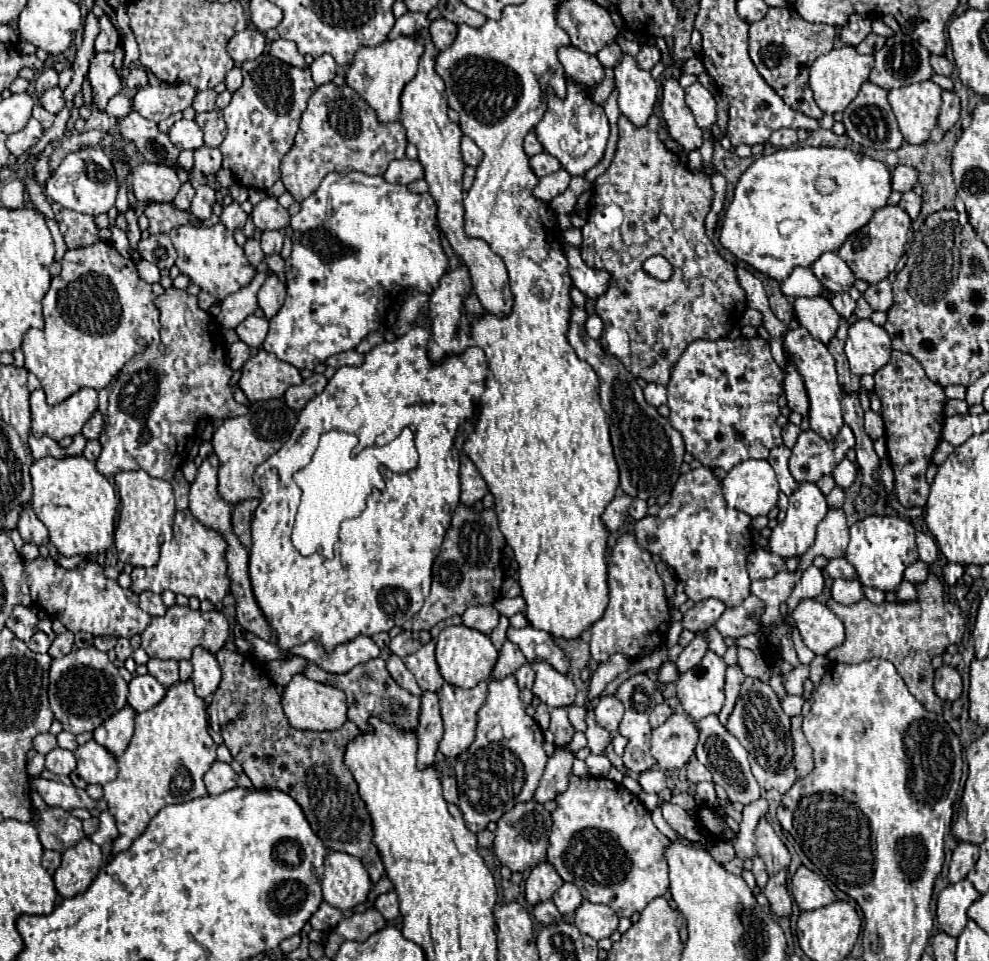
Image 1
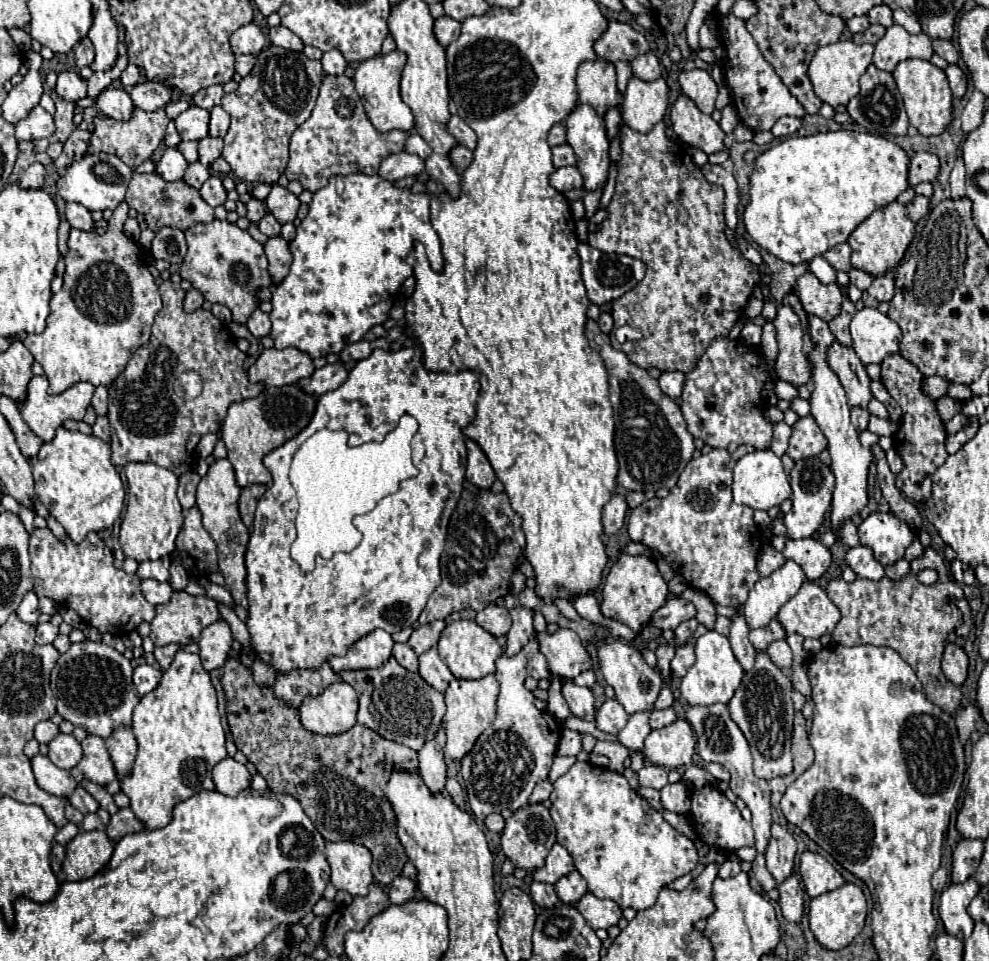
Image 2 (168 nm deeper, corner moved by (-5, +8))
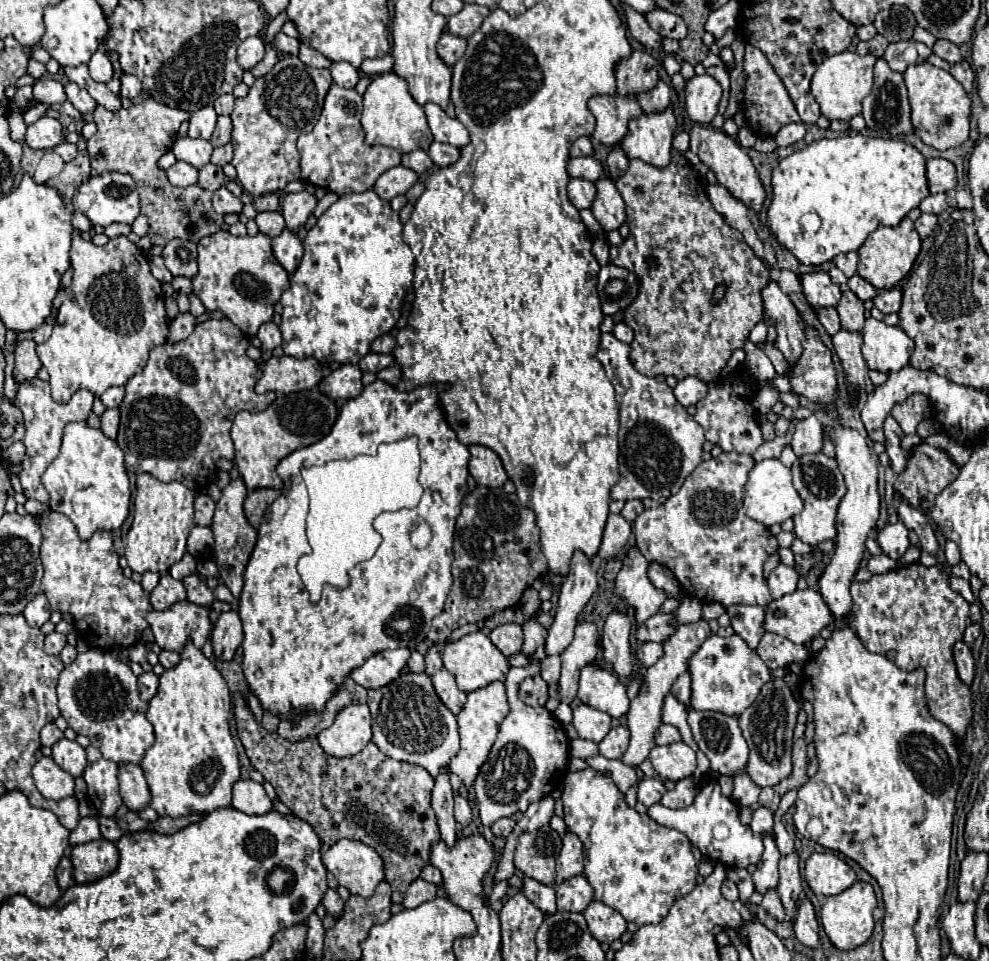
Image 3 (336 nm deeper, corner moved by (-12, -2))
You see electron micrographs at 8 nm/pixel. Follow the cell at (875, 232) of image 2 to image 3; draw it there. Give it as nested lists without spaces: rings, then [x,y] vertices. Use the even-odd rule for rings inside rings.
[[[905,217],[895,227],[879,225],[859,249],[859,275],[865,281],[869,281],[875,289],[891,289],[909,273],[919,249],[921,249],[921,239],[909,217]]]

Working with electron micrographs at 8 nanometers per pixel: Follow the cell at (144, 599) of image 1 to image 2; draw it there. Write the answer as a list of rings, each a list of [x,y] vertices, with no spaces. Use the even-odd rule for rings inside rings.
[[[144,579],[142,581],[142,593],[152,605],[162,605],[162,603],[170,603],[170,597],[172,597],[174,589],[168,581],[160,583],[156,579]]]

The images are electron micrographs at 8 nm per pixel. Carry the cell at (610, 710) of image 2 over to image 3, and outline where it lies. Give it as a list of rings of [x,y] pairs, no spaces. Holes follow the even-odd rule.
[[[615,725],[605,739],[599,743],[599,753],[607,759],[619,759],[629,745],[629,729],[625,725]]]

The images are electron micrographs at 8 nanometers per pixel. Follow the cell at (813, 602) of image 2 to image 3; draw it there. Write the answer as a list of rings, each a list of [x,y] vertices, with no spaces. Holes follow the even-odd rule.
[[[797,589],[777,601],[771,601],[765,615],[765,631],[783,635],[797,645],[805,645],[815,639],[831,623],[833,613],[815,589]],[[775,609],[781,609],[785,615],[775,617]]]

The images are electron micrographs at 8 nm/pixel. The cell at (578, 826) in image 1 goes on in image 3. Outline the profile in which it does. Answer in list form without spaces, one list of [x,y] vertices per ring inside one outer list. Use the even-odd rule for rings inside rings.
[[[591,767],[577,773],[567,773],[563,785],[563,821],[567,825],[567,831],[577,835],[583,843],[585,877],[595,891],[595,899],[619,911],[627,921],[633,921],[637,925],[659,923],[661,919],[665,919],[675,899],[693,891],[697,881],[699,861],[691,853],[689,839],[679,831],[673,831],[671,827],[655,823],[647,813],[637,813],[627,805],[625,795],[617,789],[613,779],[597,773]]]

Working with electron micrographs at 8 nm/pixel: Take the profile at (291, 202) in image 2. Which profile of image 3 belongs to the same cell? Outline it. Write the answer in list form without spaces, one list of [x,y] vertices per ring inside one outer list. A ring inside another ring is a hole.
[[[301,191],[301,193],[287,193],[281,199],[281,215],[289,227],[289,231],[297,233],[299,227],[305,225],[305,221],[309,219],[309,215],[313,213],[317,205],[315,195]]]

